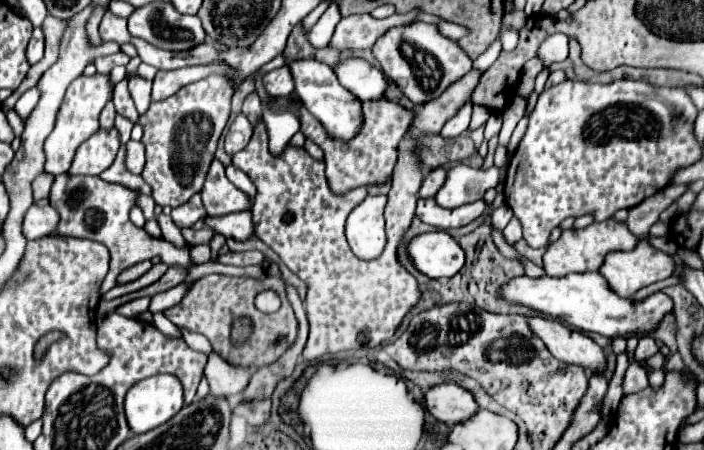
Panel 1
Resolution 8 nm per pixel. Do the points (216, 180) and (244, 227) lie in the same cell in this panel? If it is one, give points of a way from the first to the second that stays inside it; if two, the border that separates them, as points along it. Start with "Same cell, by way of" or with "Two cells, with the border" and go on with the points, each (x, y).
Two cells, with the border (207, 216), (211, 216), (213, 219), (219, 219), (219, 217), (232, 215), (236, 212), (251, 210)

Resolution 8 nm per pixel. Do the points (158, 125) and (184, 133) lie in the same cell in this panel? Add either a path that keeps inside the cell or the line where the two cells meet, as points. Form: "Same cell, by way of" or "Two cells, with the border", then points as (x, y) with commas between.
Same cell, by way of (172, 119)

